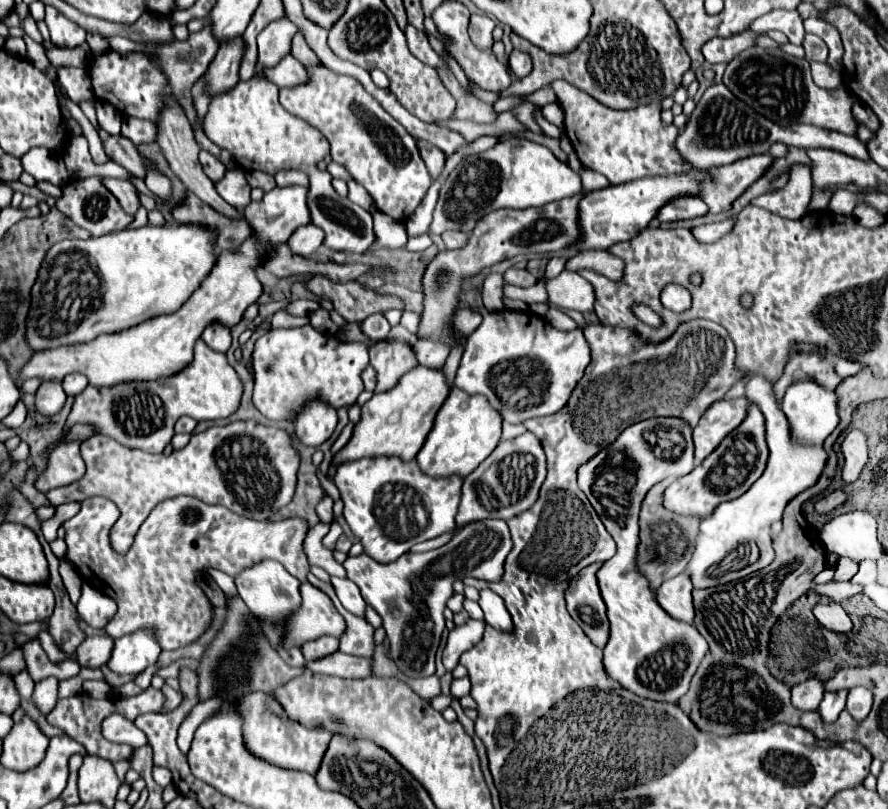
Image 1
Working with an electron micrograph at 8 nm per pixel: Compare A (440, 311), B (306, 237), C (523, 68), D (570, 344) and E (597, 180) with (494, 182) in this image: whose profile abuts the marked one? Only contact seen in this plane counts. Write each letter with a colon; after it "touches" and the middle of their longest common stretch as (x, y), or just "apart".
A: touches (522, 209)
B: apart
C: apart
D: apart
E: touches (581, 180)

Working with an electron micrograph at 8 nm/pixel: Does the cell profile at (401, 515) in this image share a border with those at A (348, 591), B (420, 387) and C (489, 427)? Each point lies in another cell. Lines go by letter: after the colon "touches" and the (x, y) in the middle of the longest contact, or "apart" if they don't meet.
A: apart
B: touches (378, 456)
C: touches (438, 476)

